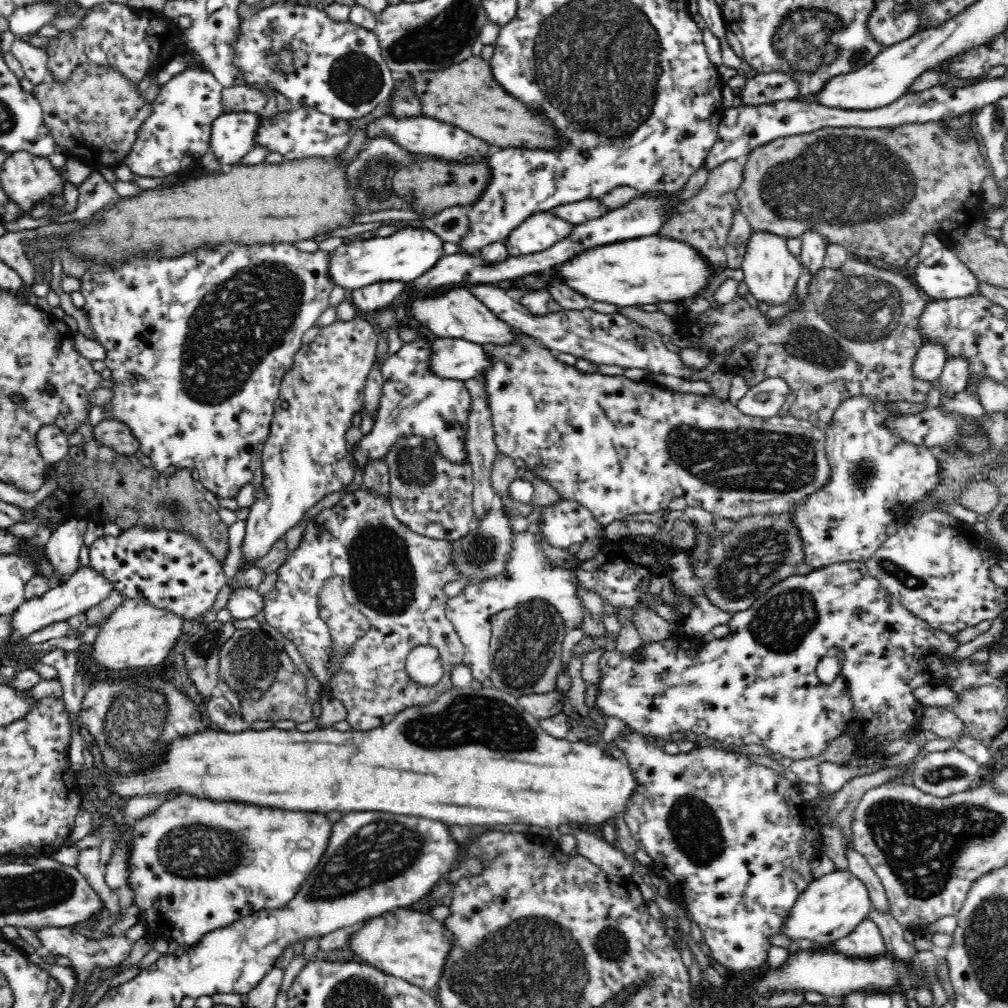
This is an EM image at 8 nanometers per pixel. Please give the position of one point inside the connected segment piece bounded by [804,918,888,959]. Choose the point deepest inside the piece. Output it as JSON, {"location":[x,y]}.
{"location":[865,942]}

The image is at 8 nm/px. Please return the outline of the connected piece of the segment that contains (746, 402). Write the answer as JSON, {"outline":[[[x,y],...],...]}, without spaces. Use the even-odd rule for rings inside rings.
{"outline":[[[767,378],[758,386],[749,388],[746,396],[738,400],[735,406],[746,416],[772,418],[772,416],[778,415],[784,406],[788,392],[790,392],[790,387],[784,379]]]}

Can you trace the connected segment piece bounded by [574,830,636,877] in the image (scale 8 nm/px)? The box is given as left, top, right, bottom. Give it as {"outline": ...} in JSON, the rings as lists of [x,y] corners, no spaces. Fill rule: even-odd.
{"outline":[[[582,830],[574,832],[576,836],[576,852],[587,858],[596,867],[602,869],[608,875],[618,877],[632,877],[636,863],[623,851],[618,852],[610,843],[586,834]]]}

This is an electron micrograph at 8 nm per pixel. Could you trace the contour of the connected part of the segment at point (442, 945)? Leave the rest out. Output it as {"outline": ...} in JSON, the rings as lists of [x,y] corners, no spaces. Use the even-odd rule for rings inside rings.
{"outline":[[[410,908],[397,909],[369,919],[353,935],[347,946],[363,962],[425,990],[439,985],[446,957],[454,948],[454,936],[444,923],[438,923],[430,914]]]}

